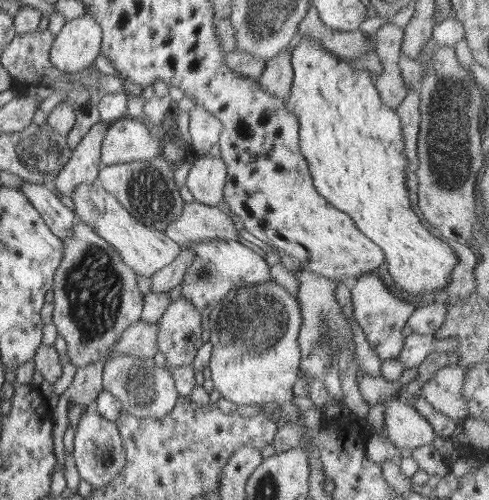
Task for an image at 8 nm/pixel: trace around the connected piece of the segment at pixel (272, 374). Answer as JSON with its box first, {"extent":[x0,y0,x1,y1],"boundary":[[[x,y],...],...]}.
{"extent":[209,282,311,440],"boundary":[[[268,282],[243,285],[240,289],[231,290],[210,314],[210,341],[213,347],[209,367],[213,385],[221,393],[223,399],[228,399],[237,405],[261,404],[266,406],[277,402],[282,410],[280,422],[301,426],[303,436],[307,432],[307,440],[309,440],[311,431],[309,427],[302,425],[300,415],[295,413],[293,406],[293,388],[302,372],[300,369],[301,349],[299,349],[301,325],[302,316],[297,298],[289,294],[283,286]]]}

